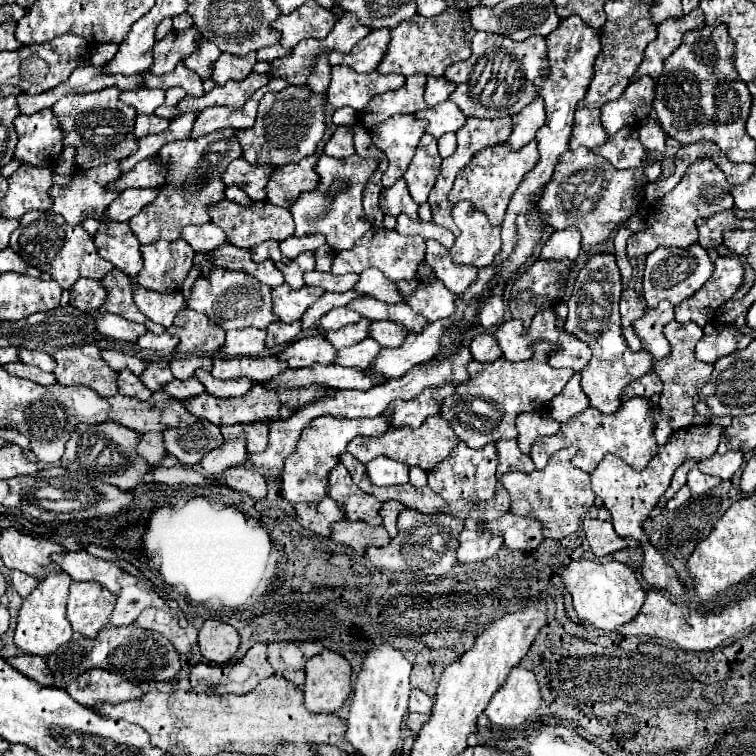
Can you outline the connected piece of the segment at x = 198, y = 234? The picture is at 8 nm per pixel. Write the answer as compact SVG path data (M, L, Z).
M212 222L202 224L202 226L186 226L182 228L180 238L186 240L194 248L194 252L200 252L200 254L206 254L226 242L224 230Z

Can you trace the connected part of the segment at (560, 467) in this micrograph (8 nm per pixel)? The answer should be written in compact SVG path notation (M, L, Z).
M564 448L556 452L546 464L544 470L526 472L512 472L502 476L502 484L510 494L510 512L516 516L530 516L540 520L544 538L566 538L574 534L586 512L594 506L594 492L590 488L590 476L570 464L576 448Z

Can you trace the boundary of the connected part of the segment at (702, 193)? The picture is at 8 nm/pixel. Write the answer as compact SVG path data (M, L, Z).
M698 160L686 170L680 184L672 192L668 192L668 196L658 200L656 208L648 210L648 216L646 216L648 230L632 234L632 238L628 240L628 248L626 248L628 256L630 258L646 256L654 252L658 246L688 248L698 242L698 228L696 228L698 218L712 216L716 212L730 210L730 208L734 208L734 200L732 200L730 184L726 176L716 164L712 164L712 160Z

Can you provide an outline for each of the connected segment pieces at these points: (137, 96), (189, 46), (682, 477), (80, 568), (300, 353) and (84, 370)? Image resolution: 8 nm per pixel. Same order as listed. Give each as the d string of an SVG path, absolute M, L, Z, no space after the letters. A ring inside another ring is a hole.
M140 88L140 90L126 90L122 92L120 100L124 100L124 104L134 106L138 114L154 114L154 110L158 106L164 104L164 90L148 90L148 88Z
M194 26L188 30L172 30L160 42L154 44L152 48L154 64L148 70L158 76L172 72L176 64L184 62L192 52L200 48L200 42L202 36Z
M688 460L688 464L682 464L682 466L676 470L676 474L674 474L674 478L672 478L672 482L670 482L670 488L664 492L664 496L660 498L658 506L664 506L664 504L678 492L678 488L682 488L682 486L686 484L686 476L688 476L690 468L694 468L696 464L698 464L696 460Z
M86 550L62 554L62 558L58 560L58 566L66 574L70 574L70 578L76 580L76 582L94 580L94 582L104 584L114 594L120 592L118 576L122 574L122 570L118 568L118 564L102 560L102 558L96 558L96 556L90 556Z
M316 334L316 336L296 340L284 352L280 352L278 358L284 360L288 364L288 368L304 368L304 366L312 366L316 362L332 364L334 354L336 354L336 350L332 348L332 344L328 344L320 334Z
M80 346L80 348L60 348L52 354L56 360L54 376L62 386L82 384L94 388L102 396L114 396L116 372L104 364L100 358L98 346Z

